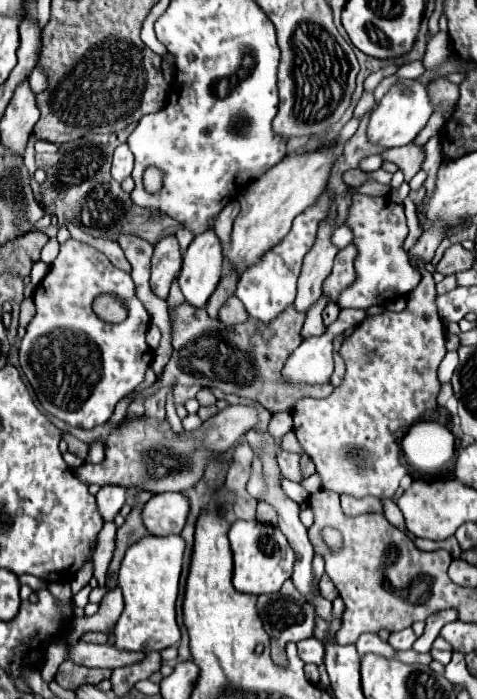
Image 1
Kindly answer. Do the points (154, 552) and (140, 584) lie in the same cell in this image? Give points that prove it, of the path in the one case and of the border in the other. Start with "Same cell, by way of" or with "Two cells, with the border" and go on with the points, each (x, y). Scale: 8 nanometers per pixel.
Same cell, by way of (148, 569)

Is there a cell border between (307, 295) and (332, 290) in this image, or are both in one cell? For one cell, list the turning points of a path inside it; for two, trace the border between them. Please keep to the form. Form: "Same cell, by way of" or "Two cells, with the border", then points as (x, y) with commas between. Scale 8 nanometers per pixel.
Two cells, with the border (323, 294), (324, 283), (327, 281), (327, 278), (330, 276), (330, 273), (332, 272), (333, 262), (335, 256), (338, 254), (338, 250)

